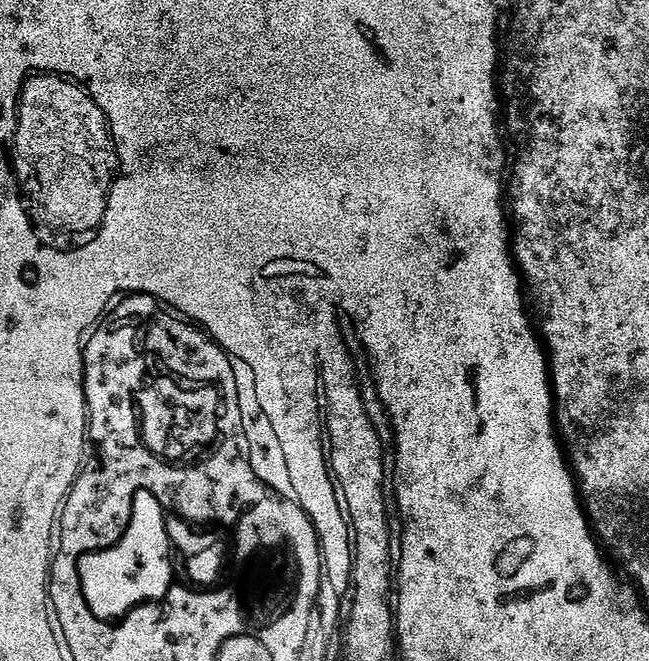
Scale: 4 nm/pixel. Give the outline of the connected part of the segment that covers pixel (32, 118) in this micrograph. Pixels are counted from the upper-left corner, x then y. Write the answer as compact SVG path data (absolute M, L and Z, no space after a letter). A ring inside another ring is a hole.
M28 68L20 76L16 108L12 108L12 132L4 136L4 164L8 164L8 176L12 176L12 188L16 188L16 204L20 204L32 236L36 236L36 228L68 228L68 220L108 220L108 212L112 212L114 141L111 135L104 134L101 140L88 144L88 116L76 112L76 104L92 104L92 88L76 72L64 72L64 68ZM84 159L92 160L96 168L76 168Z

